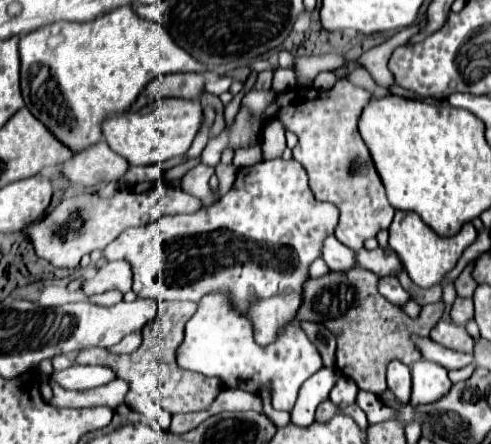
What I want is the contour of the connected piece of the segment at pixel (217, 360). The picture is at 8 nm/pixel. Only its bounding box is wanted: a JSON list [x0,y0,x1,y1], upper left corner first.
[176,295,322,411]

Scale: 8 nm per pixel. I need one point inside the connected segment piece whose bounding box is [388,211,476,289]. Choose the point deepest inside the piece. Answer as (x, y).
(427, 258)

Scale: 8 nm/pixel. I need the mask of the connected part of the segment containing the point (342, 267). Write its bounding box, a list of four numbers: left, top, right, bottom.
[322,235,356,271]

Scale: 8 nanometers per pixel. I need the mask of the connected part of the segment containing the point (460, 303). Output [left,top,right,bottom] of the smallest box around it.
[450,297,474,325]

